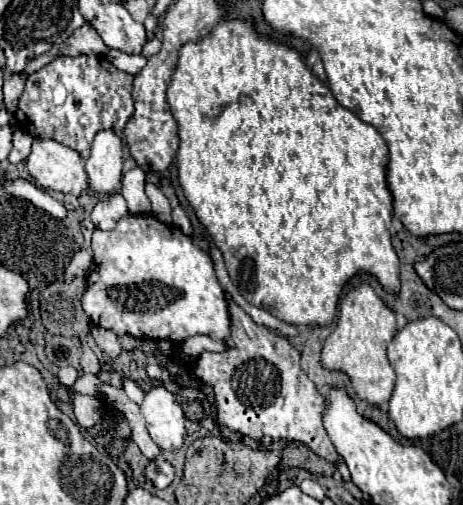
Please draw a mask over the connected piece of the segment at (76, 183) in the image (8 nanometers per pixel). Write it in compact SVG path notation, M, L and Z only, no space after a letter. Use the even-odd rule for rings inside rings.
M37 139L27 157L29 175L49 191L83 195L89 189L85 161L75 149L53 139Z

